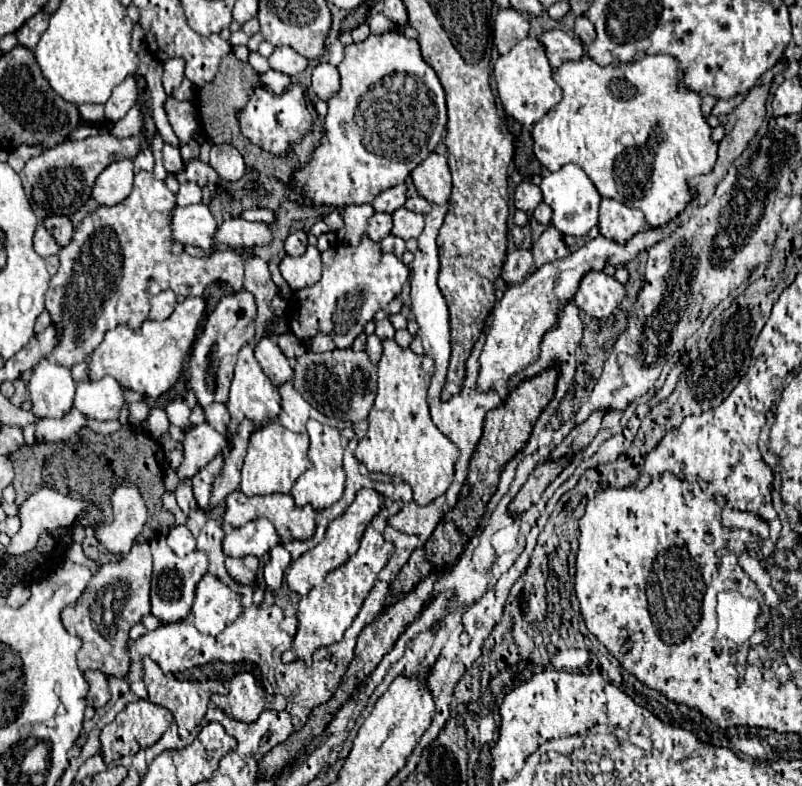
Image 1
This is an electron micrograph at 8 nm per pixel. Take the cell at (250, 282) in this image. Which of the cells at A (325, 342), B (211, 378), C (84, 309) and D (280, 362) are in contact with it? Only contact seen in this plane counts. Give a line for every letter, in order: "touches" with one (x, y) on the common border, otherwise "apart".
A: apart
B: touches (256, 310)
C: touches (244, 272)
D: touches (260, 338)

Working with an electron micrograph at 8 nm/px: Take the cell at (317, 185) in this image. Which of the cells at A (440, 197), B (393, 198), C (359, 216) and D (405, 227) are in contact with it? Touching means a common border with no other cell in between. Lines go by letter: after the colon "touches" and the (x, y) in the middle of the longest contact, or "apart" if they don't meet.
A: touches (420, 163)
B: touches (386, 189)
C: touches (355, 204)
D: apart

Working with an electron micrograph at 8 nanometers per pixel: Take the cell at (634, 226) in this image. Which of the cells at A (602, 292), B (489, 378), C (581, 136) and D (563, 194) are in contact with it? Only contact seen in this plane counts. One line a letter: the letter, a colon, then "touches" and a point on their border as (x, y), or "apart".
A: apart
B: touches (627, 242)
C: touches (631, 207)
D: touches (598, 211)

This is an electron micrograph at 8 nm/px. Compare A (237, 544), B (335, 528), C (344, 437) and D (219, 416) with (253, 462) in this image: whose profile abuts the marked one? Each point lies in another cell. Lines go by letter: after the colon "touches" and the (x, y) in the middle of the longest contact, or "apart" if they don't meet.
A: apart
B: apart
C: touches (308, 462)
D: apart

